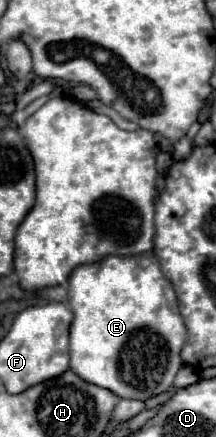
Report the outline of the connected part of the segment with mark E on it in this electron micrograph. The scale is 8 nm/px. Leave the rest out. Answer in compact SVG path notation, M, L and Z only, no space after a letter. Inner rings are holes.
M146 254L146 256L130 256L130 258L120 258L120 256L110 256L98 264L84 264L74 268L74 272L70 274L68 280L68 304L74 312L74 320L72 320L72 328L70 328L70 370L80 376L84 382L100 386L110 390L112 394L126 398L126 400L148 400L152 396L158 396L166 390L172 388L174 376L178 374L182 360L180 360L180 348L186 342L186 326L182 324L182 316L178 312L178 300L174 294L174 288L170 284L170 280L164 278L164 274L160 272L158 260L154 258L154 254Z

